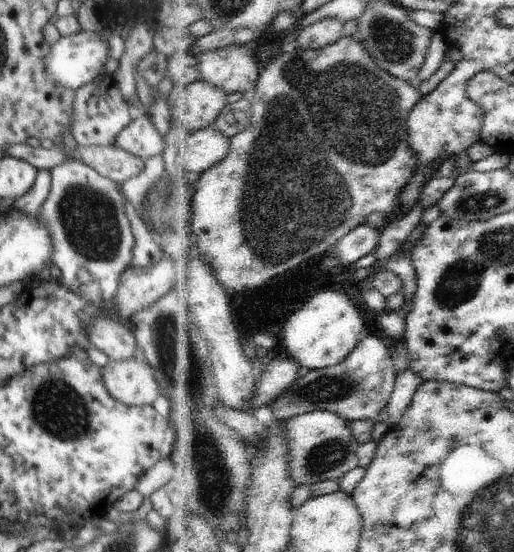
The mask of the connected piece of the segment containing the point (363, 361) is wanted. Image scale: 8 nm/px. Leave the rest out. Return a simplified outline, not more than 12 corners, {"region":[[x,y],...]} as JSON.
{"region":[[379,332],[271,402],[278,423],[316,411],[379,420],[400,373]]}

